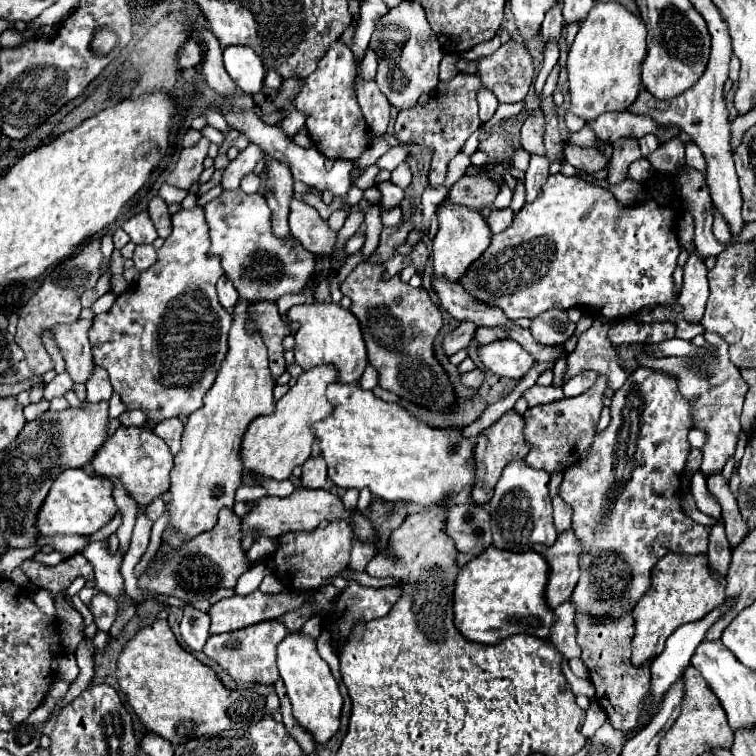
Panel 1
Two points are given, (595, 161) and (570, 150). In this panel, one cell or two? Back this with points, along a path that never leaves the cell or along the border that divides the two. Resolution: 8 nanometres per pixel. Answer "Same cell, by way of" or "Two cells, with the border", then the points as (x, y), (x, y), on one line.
Same cell, by way of (584, 158)

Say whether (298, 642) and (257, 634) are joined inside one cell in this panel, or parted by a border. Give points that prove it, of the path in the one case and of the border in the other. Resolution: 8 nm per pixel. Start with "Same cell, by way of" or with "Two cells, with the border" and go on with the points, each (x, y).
Two cells, with the border (280, 678), (277, 664), (277, 648), (278, 645), (286, 638), (287, 633)

